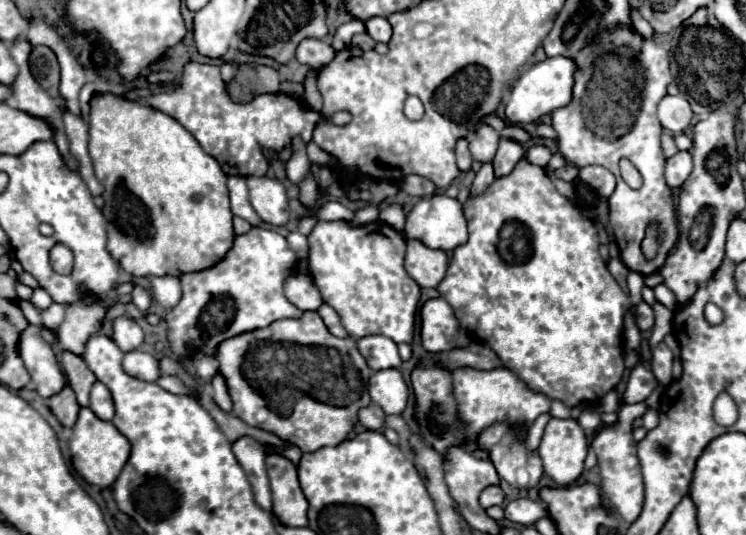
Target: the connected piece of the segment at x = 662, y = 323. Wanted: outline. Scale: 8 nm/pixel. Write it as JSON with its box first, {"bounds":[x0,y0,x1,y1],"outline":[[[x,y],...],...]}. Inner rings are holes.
{"bounds":[650,302,672,348],"outline":[[[656,302],[654,314],[656,314],[656,322],[654,322],[652,336],[650,336],[650,348],[654,348],[658,342],[664,340],[666,334],[672,332],[672,310],[668,310],[660,302]]]}

